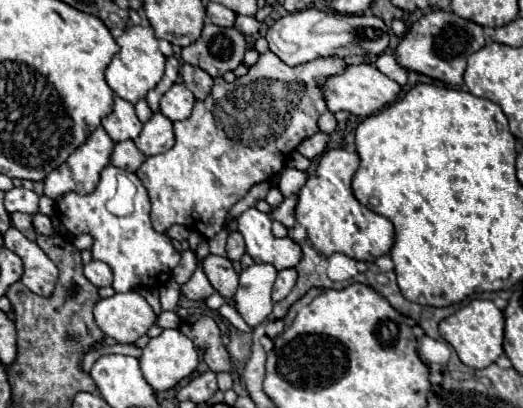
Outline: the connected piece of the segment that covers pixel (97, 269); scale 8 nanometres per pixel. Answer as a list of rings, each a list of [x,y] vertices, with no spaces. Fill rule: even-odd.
[[[90,261],[84,265],[84,275],[88,281],[92,281],[96,287],[106,287],[112,285],[112,271],[106,263],[102,261]]]

